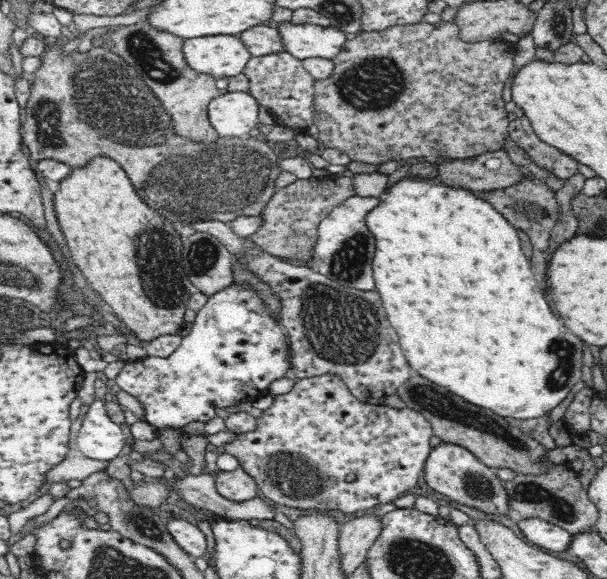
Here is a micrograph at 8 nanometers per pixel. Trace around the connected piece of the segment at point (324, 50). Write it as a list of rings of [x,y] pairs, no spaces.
[[[289,20],[278,23],[276,29],[284,51],[301,61],[314,57],[335,58],[347,41],[345,34],[332,26],[296,24]]]

